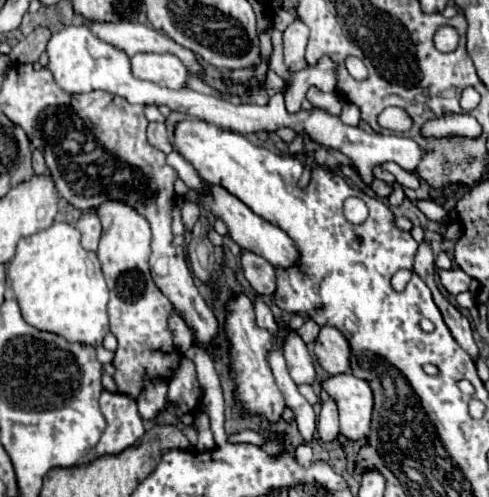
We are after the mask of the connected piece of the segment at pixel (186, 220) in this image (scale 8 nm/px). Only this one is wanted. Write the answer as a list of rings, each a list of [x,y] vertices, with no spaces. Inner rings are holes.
[[[186,200],[186,202],[182,204],[182,210],[180,210],[180,212],[182,212],[182,224],[184,224],[188,230],[192,230],[194,222],[196,222],[198,216],[200,216],[200,208],[198,208],[198,204]]]

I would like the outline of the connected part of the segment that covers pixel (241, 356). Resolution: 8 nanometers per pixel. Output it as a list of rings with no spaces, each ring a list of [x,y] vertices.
[[[234,294],[226,302],[226,310],[228,314],[224,322],[224,334],[230,342],[228,354],[230,354],[230,372],[236,382],[236,402],[240,402],[248,414],[258,414],[266,418],[270,424],[274,424],[280,420],[286,404],[268,366],[268,354],[272,350],[272,334],[256,324],[254,304],[246,294]]]

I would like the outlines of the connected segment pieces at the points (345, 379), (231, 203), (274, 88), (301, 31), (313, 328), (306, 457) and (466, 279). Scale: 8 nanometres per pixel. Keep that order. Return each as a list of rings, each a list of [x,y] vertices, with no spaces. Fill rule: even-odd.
[[[336,374],[326,378],[322,388],[338,402],[340,434],[348,440],[366,440],[374,408],[370,384],[352,374]]]
[[[210,186],[210,194],[202,194],[202,200],[204,200],[204,206],[218,218],[222,218],[228,226],[228,234],[244,248],[244,250],[250,250],[262,258],[266,258],[274,268],[292,268],[292,266],[298,266],[300,262],[300,252],[294,244],[294,240],[278,226],[270,224],[268,220],[260,218],[258,214],[254,214],[244,202],[240,202],[234,194],[230,194],[228,190],[224,190],[222,186]]]
[[[268,70],[266,80],[263,85],[269,97],[283,91],[284,81],[274,71]]]
[[[294,20],[284,30],[284,62],[288,68],[306,68],[308,62],[304,58],[306,42],[308,42],[308,26],[300,20]]]
[[[306,320],[306,324],[300,328],[300,330],[294,330],[306,344],[312,344],[318,334],[320,334],[320,326],[314,322],[314,320]]]
[[[300,444],[296,448],[296,460],[302,464],[302,466],[308,466],[312,462],[312,446],[310,444]]]
[[[460,268],[438,270],[438,274],[440,274],[442,286],[444,286],[452,296],[456,296],[456,294],[460,294],[460,292],[466,292],[468,286],[470,286],[470,280],[472,280],[472,278],[470,278],[468,274],[464,274]]]

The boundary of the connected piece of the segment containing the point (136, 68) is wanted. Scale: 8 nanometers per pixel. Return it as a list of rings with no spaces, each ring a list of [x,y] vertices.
[[[136,54],[130,58],[132,74],[162,88],[182,90],[188,86],[188,70],[172,54]]]

